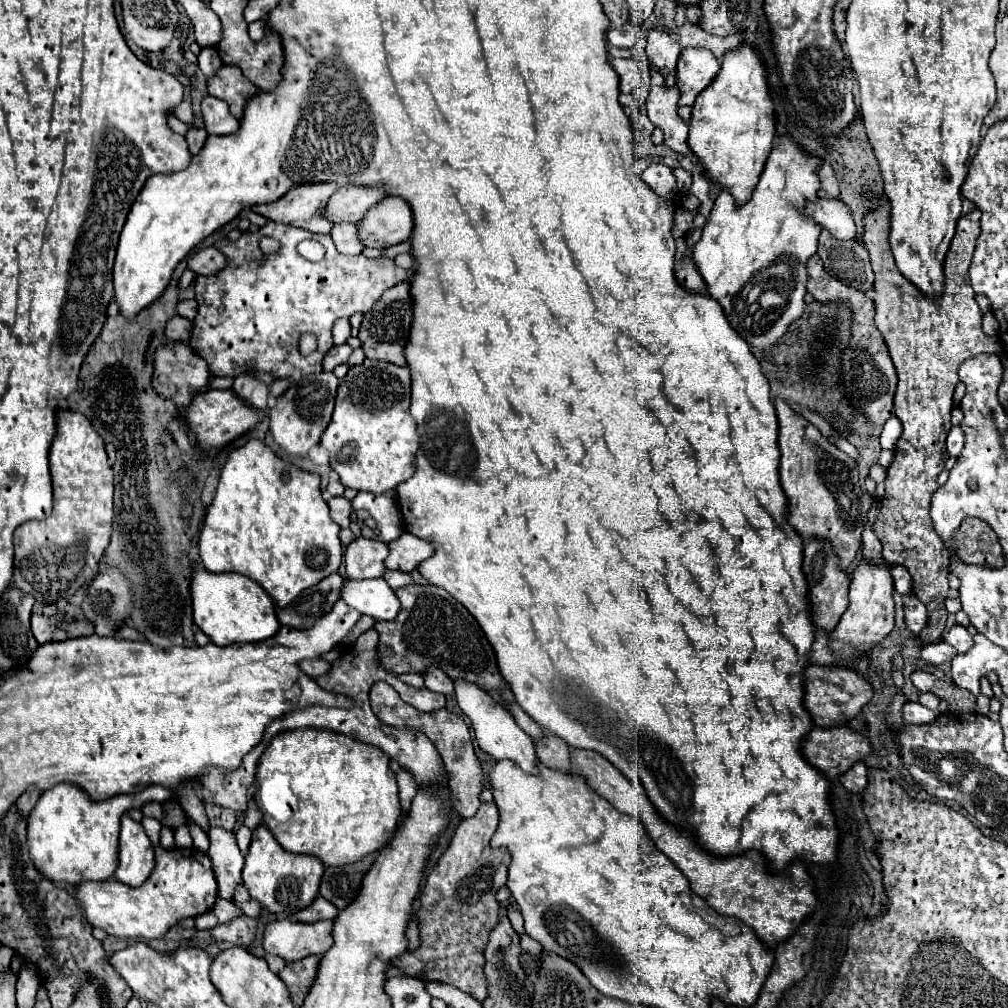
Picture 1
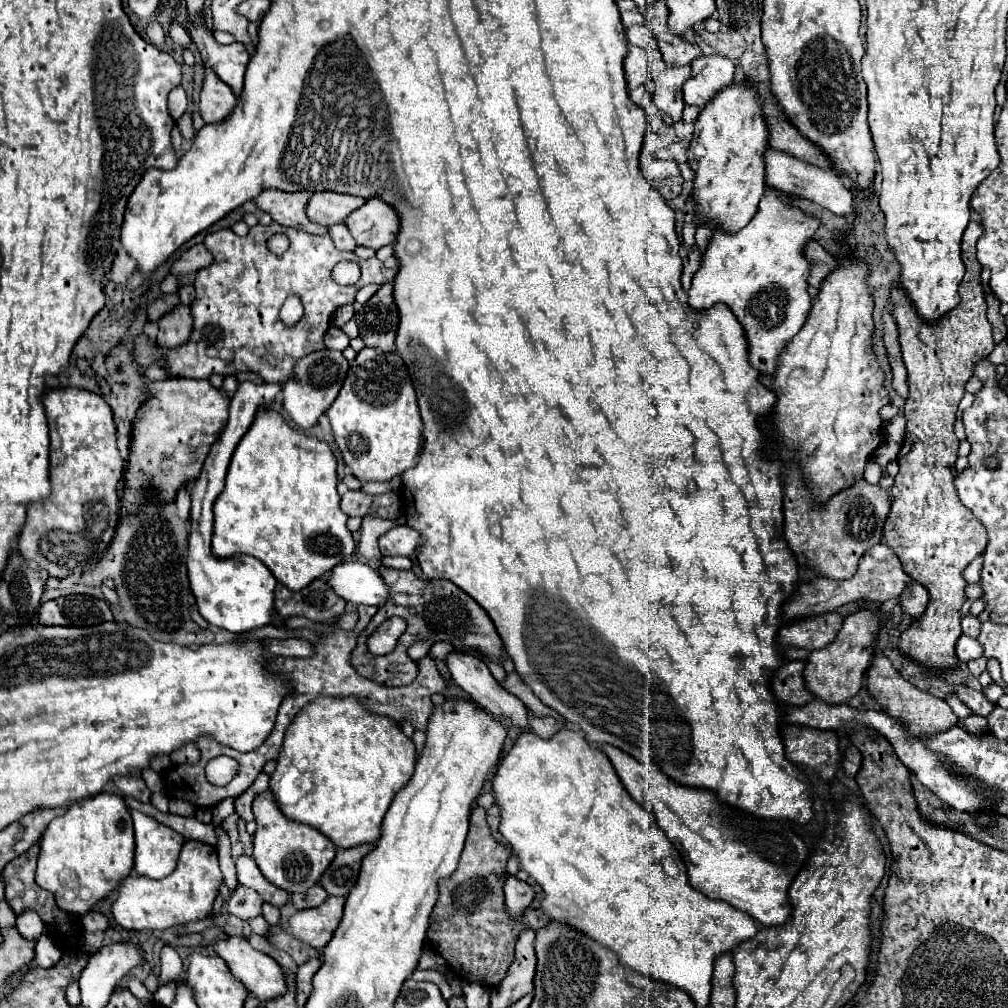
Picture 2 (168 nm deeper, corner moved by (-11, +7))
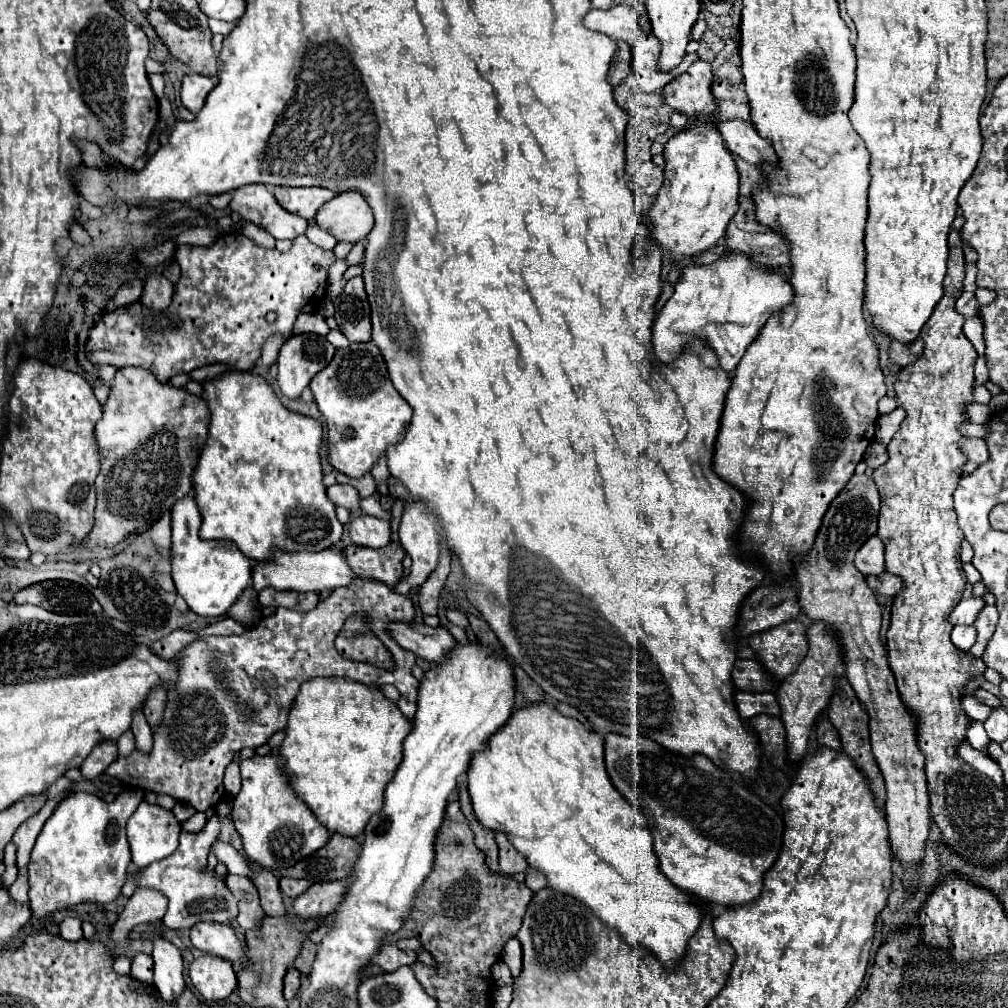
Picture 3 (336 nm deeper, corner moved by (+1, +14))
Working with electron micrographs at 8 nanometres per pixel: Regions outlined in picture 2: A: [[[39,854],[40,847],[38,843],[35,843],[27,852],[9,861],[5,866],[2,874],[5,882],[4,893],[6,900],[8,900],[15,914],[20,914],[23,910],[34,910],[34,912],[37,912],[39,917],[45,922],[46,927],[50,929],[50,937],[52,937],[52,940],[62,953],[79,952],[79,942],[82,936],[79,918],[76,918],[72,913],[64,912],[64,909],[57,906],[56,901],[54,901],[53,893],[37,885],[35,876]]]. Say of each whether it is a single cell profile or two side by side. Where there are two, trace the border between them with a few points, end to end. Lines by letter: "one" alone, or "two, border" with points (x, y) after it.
A: one

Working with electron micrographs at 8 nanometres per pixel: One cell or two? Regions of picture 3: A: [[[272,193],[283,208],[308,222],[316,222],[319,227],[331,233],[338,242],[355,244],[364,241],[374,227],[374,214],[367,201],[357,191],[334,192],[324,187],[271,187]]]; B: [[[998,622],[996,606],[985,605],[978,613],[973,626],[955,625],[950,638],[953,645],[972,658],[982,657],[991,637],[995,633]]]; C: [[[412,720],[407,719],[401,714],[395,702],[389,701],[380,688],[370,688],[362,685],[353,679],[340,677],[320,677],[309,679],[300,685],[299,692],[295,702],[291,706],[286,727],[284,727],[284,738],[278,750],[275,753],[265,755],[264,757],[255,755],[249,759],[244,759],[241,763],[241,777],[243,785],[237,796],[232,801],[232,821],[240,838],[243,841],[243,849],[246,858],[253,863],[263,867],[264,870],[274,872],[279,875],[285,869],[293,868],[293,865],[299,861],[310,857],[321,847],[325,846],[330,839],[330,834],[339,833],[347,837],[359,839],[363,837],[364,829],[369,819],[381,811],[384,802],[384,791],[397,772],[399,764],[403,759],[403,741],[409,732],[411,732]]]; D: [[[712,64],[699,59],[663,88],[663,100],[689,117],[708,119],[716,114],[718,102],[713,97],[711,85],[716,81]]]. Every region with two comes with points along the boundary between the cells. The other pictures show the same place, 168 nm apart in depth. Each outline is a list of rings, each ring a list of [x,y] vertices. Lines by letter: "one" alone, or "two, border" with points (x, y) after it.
A: two, border (338, 193), (327, 200), (316, 211), (313, 220)
B: two, border (973, 625), (975, 639), (968, 651)
C: two, border (276, 752), (280, 760), (281, 771), (287, 778), (289, 787), (329, 834)
D: one

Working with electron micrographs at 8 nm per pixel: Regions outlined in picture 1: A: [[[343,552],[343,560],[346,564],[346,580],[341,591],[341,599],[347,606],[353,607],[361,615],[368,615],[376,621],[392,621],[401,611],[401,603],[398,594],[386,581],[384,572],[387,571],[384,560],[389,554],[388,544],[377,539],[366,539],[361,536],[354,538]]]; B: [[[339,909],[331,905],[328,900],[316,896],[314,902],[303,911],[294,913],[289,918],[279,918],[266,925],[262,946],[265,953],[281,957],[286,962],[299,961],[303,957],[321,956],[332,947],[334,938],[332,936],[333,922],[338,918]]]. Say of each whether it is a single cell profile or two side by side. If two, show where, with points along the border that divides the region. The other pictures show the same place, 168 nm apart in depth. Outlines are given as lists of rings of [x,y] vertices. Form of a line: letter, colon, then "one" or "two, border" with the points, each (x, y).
A: two, border (382, 578), (373, 577), (358, 581), (346, 580)
B: two, border (289, 919), (301, 922), (329, 919), (332, 922)

